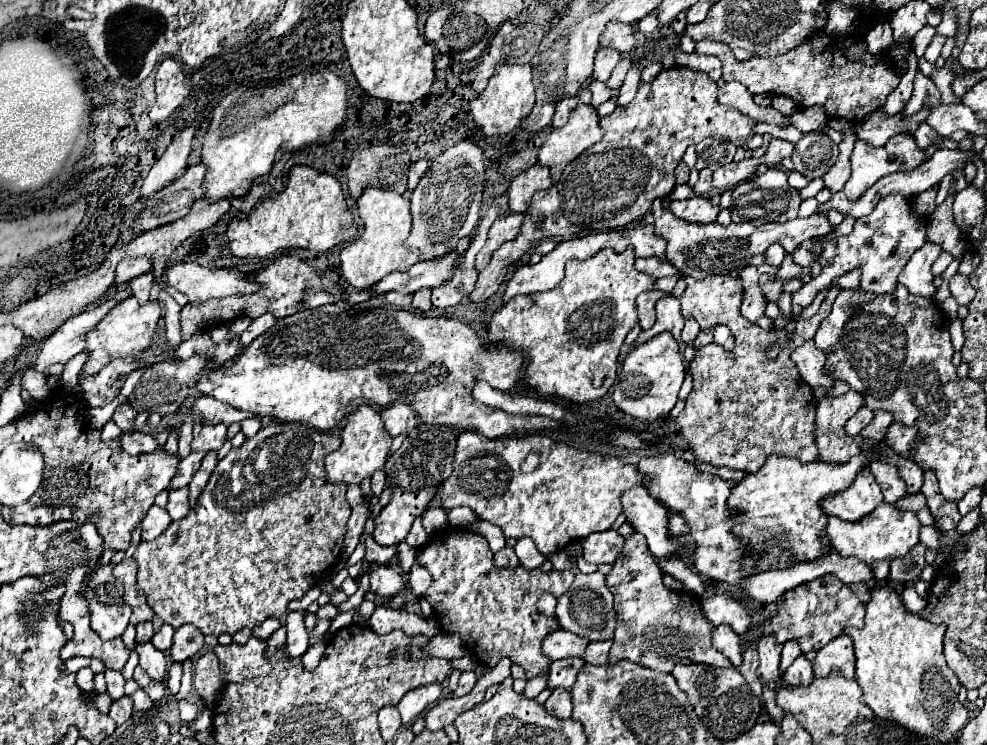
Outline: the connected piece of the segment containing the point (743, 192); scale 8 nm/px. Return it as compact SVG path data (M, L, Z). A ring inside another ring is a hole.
M768 169L760 177L746 179L744 183L732 189L732 203L730 203L730 217L734 223L750 221L752 225L762 225L766 221L788 221L790 217L798 215L800 209L800 193L792 189L786 181L786 173L782 169Z

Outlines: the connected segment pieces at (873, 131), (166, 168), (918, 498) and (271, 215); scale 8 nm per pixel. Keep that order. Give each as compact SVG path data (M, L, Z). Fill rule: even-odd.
M922 107L916 115L912 115L908 119L902 119L900 113L894 115L894 117L886 117L884 111L878 109L878 111L870 113L870 117L864 117L862 121L858 121L854 125L854 131L856 131L858 139L880 147L896 133L904 133L904 131L914 133L918 123L928 117L928 111L930 111L930 107Z
M188 127L172 139L172 143L164 151L164 155L156 161L156 165L146 175L142 189L140 189L140 199L152 197L154 193L164 189L166 185L170 185L174 179L178 179L184 173L192 137L194 137L194 129Z
M918 493L918 495L914 495L914 497L906 497L906 499L896 501L894 507L902 509L902 511L918 511L918 509L926 507L926 501L924 501L924 495Z
M294 165L286 189L278 197L270 197L256 205L248 213L246 223L230 221L226 233L230 239L230 251L236 257L270 257L282 249L294 247L326 253L334 245L352 241L356 231L340 183L332 175L318 173L308 165Z

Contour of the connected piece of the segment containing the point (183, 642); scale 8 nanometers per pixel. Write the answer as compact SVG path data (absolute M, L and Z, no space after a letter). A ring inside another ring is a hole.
M182 625L174 633L172 643L172 661L186 661L194 657L204 647L204 635L194 625Z

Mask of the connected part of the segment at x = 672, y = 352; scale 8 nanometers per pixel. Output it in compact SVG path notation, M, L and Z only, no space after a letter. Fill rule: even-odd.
M660 333L650 341L634 347L632 353L622 361L622 371L612 387L612 399L624 413L642 421L656 421L660 417L666 417L676 405L684 375L686 361L680 355L678 341L670 337L670 333Z

